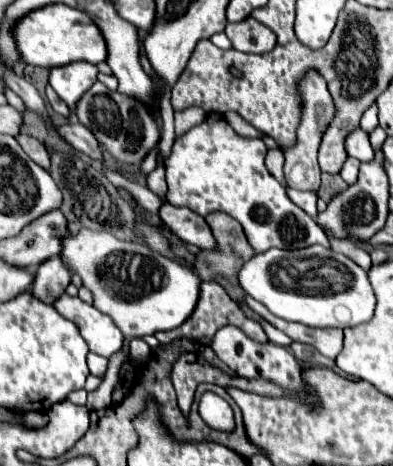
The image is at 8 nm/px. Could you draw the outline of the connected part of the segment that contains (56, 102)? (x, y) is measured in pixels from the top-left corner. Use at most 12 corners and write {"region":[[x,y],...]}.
{"region":[[47,85],[47,101],[53,111],[69,117],[67,103]]}

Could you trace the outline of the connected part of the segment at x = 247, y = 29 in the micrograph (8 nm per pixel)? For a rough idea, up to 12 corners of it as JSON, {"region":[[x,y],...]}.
{"region":[[251,16],[227,23],[241,53],[269,53],[275,33]]}

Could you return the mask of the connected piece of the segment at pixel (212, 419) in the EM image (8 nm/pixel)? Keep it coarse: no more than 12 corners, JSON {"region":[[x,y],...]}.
{"region":[[213,392],[201,396],[198,411],[212,429],[230,432],[233,410]]}

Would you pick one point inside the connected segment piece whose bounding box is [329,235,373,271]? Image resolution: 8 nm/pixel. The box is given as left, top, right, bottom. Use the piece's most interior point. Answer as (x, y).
(360, 256)

